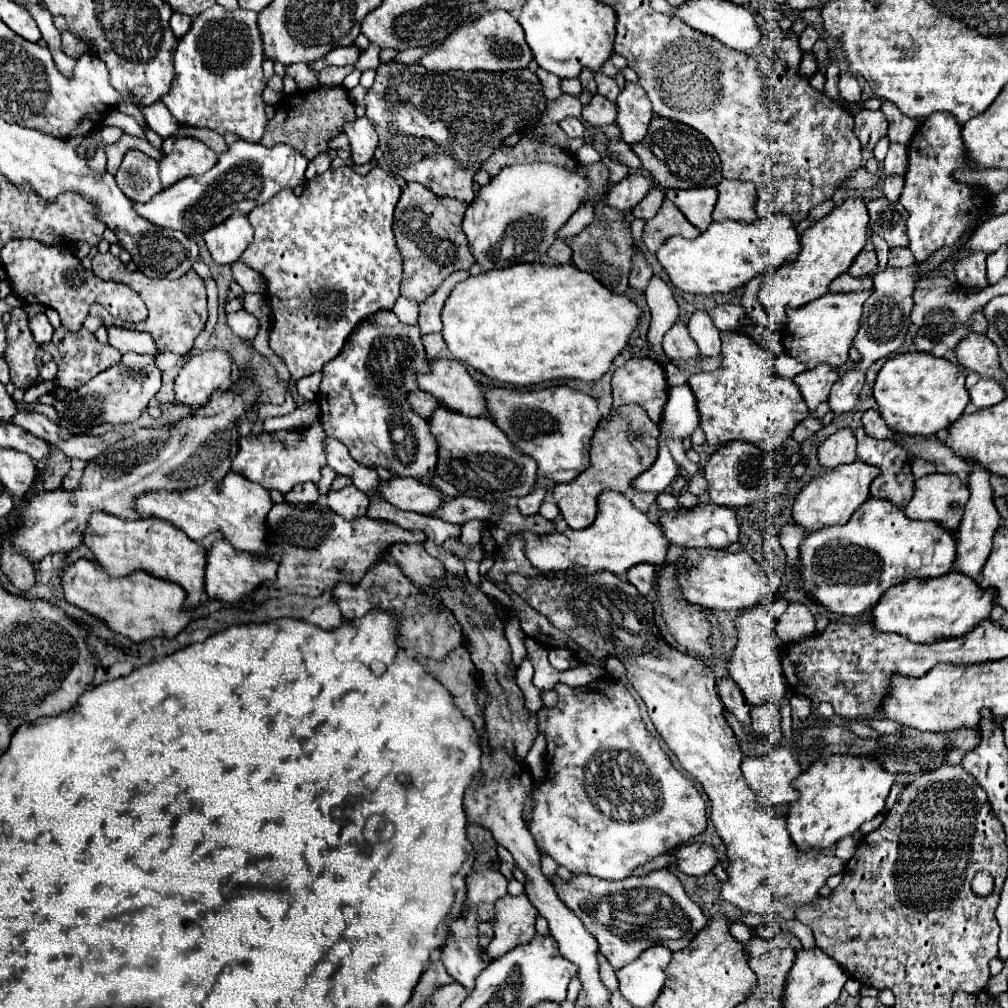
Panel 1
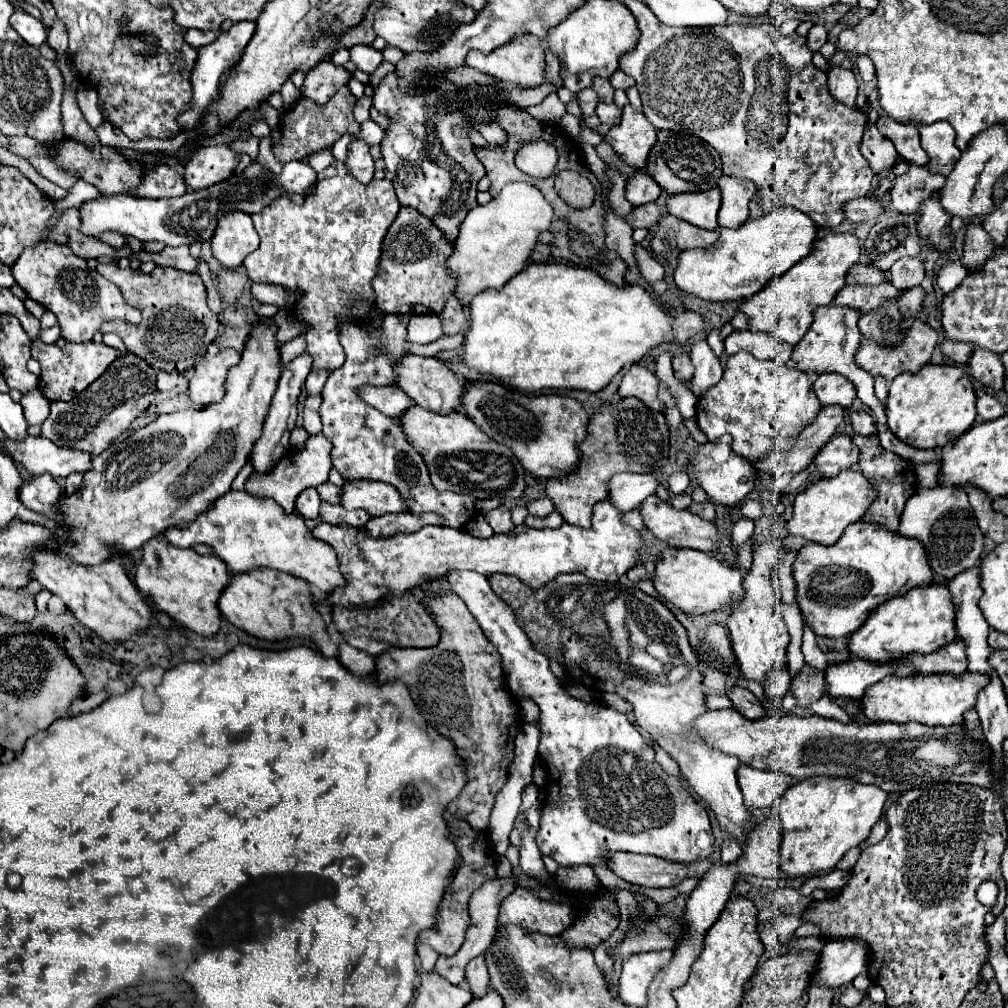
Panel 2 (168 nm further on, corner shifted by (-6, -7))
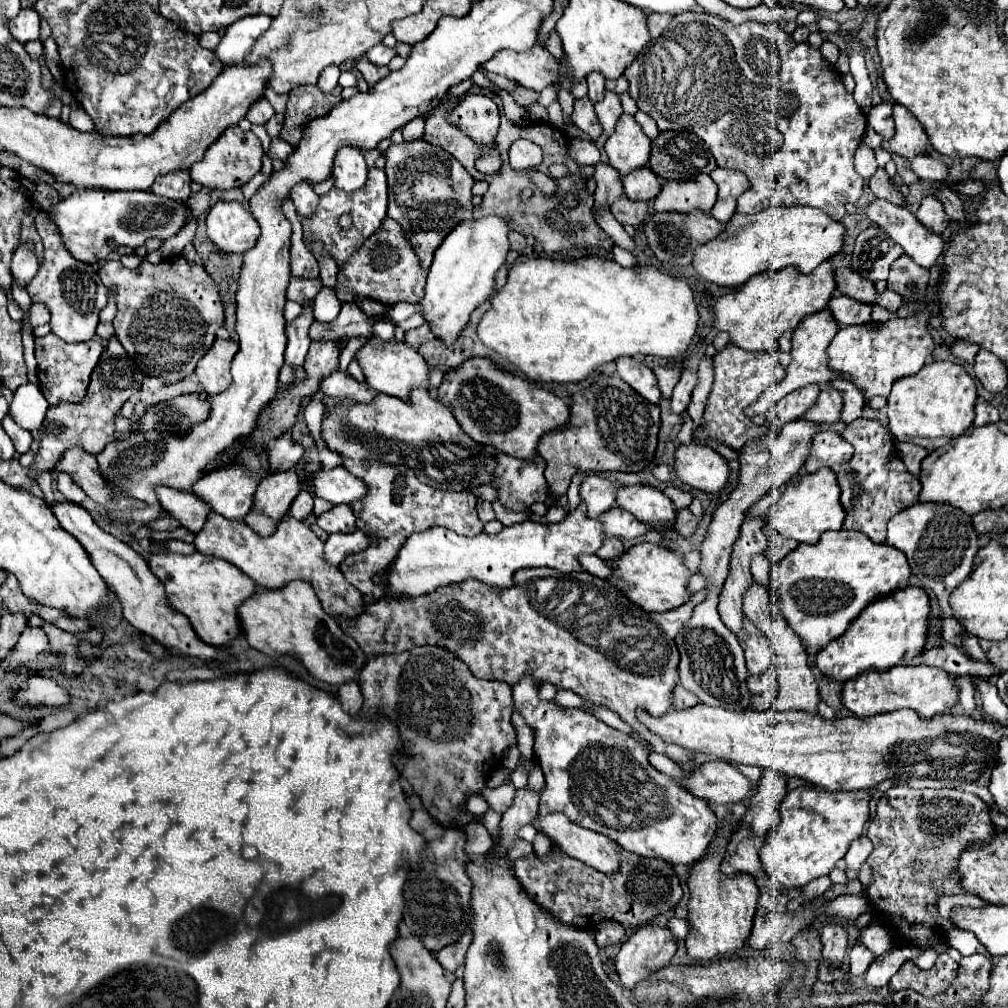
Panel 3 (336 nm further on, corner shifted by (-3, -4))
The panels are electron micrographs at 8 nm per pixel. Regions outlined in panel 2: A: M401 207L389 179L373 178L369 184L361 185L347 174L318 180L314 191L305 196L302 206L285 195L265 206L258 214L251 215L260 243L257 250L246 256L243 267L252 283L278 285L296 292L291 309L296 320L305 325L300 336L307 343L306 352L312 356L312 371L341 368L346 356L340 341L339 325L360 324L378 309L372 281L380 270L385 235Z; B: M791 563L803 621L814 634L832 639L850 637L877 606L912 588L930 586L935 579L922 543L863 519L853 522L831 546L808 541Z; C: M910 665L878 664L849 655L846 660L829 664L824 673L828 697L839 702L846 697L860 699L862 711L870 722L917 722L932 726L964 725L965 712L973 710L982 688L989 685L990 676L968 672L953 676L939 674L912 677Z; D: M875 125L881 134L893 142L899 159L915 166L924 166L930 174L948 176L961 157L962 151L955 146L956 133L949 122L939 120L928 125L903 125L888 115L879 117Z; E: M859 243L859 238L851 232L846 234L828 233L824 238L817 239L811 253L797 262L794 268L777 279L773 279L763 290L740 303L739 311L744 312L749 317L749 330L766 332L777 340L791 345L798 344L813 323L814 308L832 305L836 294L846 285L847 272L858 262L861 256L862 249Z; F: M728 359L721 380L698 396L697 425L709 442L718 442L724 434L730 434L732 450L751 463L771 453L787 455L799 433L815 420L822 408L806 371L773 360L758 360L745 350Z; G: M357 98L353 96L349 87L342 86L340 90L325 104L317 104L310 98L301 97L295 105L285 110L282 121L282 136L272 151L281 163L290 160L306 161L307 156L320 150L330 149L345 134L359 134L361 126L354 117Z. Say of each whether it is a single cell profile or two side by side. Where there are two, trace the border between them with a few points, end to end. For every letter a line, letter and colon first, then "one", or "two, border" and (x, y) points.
A: one
B: one
C: two, border (910, 676), (887, 675), (873, 683), (859, 698)
D: two, border (917, 126), (919, 143), (928, 157), (926, 166)
E: one
F: one
G: one

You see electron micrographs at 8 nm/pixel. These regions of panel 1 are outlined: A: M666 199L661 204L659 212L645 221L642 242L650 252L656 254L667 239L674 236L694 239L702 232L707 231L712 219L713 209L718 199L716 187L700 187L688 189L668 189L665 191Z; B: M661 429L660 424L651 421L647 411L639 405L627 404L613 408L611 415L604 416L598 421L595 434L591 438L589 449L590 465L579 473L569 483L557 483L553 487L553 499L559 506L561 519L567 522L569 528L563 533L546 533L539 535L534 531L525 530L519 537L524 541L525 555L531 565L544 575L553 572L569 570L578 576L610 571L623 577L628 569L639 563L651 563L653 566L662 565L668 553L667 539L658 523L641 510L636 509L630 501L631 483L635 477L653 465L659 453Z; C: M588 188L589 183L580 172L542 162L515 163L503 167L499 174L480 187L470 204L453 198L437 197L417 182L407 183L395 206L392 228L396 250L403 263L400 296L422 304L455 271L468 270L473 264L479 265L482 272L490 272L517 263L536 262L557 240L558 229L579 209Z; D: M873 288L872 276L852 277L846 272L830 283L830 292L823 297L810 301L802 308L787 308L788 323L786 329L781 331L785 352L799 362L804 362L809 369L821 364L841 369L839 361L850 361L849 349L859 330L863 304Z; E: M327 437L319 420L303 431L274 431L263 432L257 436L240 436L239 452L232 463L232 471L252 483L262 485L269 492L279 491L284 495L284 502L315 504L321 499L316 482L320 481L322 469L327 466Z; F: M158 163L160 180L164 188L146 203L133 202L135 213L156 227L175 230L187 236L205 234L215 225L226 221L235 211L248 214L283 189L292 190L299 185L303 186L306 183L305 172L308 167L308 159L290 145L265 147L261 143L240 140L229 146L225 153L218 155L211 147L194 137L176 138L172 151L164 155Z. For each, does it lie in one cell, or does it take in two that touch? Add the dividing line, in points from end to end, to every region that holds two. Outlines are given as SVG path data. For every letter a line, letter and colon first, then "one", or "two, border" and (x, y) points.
A: two, border (666, 198), (683, 215), (701, 232)
B: two, border (626, 494), (617, 490), (604, 490), (596, 499), (594, 519), (584, 528), (569, 528)
C: two, border (468, 204), (464, 210), (461, 227), (462, 232), (466, 236), (467, 247), (474, 263)
D: two, border (871, 290), (850, 291), (830, 292)
E: two, border (315, 483), (311, 480), (298, 482), (284, 496)
F: two, border (218, 155), (216, 162), (204, 173), (185, 176), (164, 188)

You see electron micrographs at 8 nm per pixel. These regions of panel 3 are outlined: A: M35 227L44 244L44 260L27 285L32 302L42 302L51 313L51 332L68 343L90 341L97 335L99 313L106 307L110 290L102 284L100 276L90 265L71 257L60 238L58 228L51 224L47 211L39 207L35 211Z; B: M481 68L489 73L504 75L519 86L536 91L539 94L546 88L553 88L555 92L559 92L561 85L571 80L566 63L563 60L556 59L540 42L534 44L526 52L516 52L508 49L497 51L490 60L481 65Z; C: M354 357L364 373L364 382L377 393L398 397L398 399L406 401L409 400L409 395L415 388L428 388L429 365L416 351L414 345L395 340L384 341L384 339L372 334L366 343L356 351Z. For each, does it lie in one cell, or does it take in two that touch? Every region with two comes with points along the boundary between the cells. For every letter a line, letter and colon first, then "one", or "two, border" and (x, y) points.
A: one
B: one
C: one

